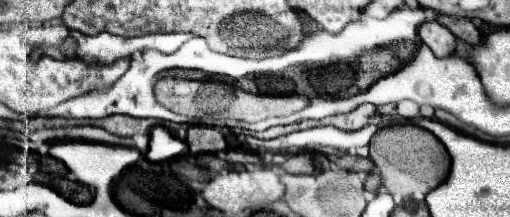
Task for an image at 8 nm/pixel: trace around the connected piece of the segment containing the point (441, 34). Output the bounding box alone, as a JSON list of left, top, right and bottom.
[419,21,459,57]

